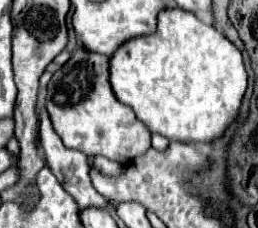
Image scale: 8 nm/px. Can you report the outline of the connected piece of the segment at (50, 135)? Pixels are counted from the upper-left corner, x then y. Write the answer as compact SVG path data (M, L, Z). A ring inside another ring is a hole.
M40 107L40 139L42 139L46 165L56 175L60 185L74 197L78 207L106 209L108 203L92 187L88 155L84 155L82 151L72 151L62 145L62 139L52 129L44 107Z

